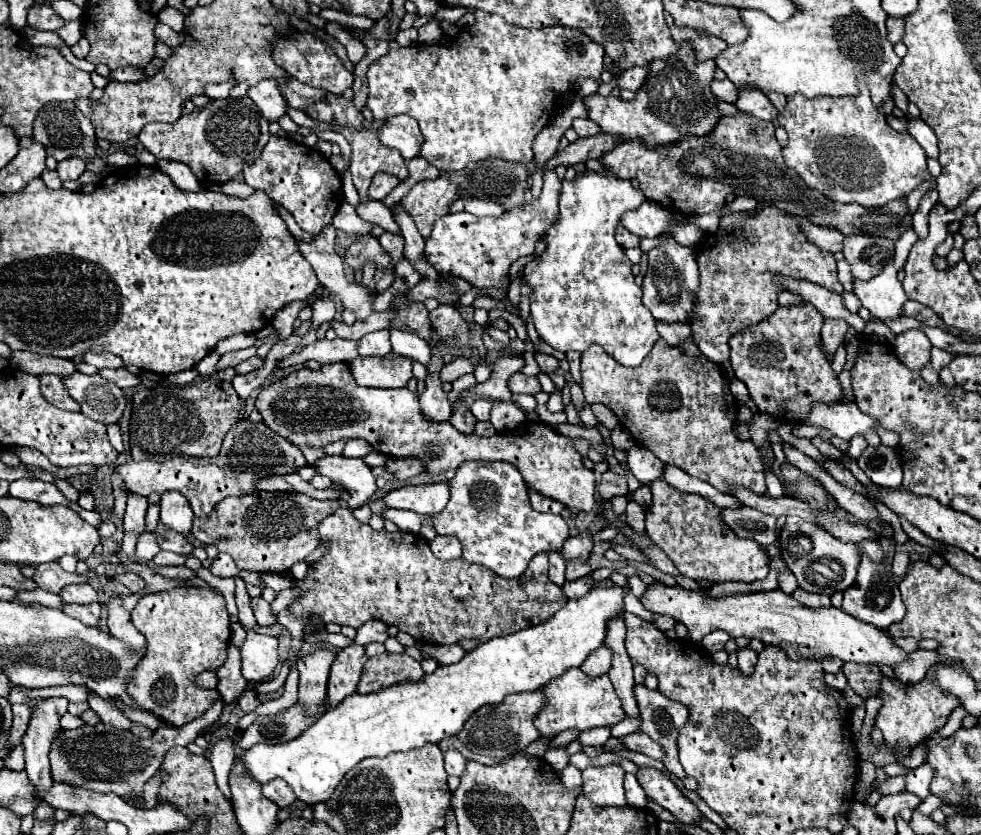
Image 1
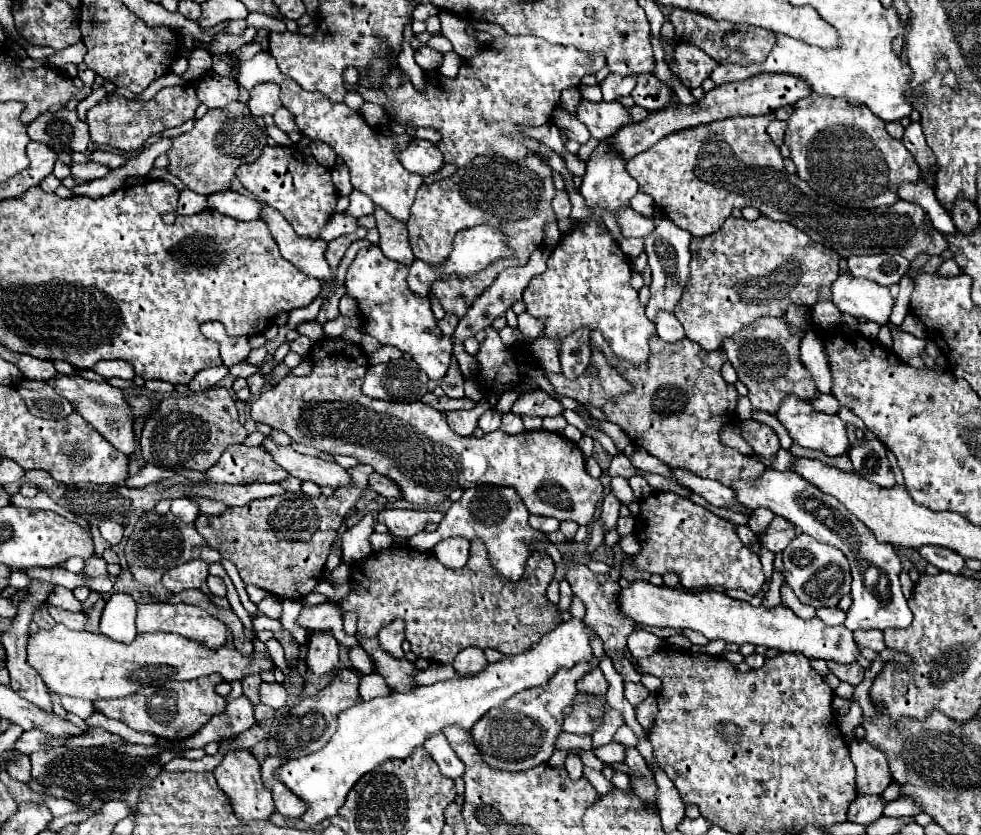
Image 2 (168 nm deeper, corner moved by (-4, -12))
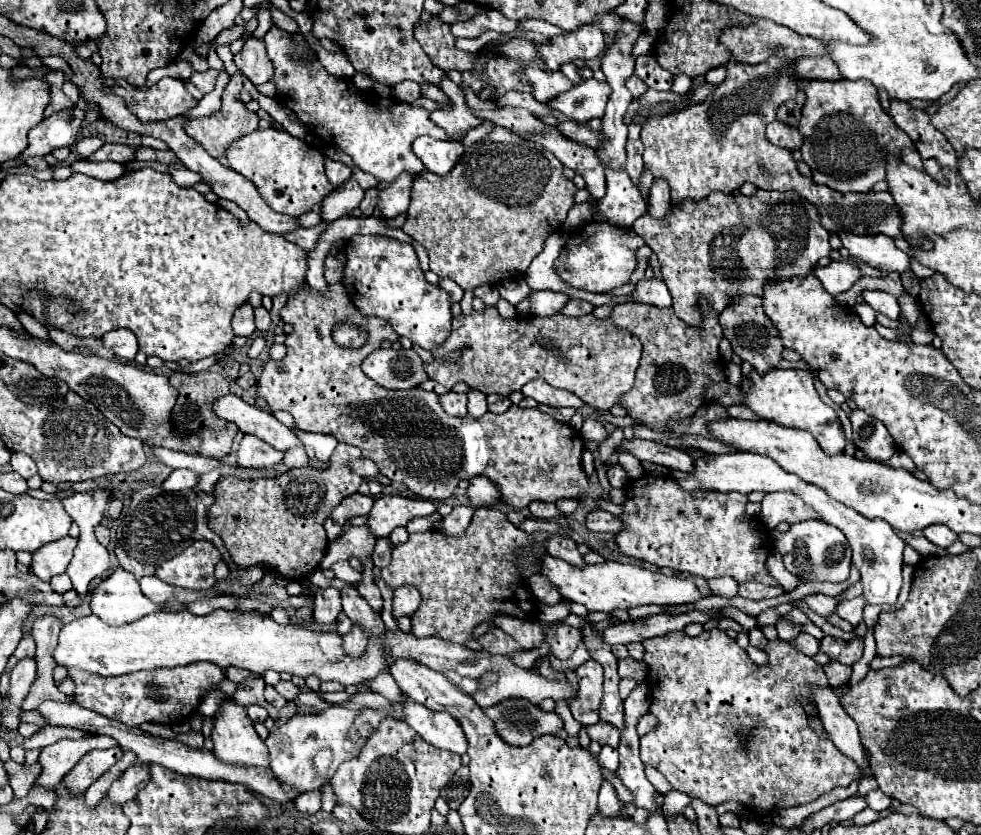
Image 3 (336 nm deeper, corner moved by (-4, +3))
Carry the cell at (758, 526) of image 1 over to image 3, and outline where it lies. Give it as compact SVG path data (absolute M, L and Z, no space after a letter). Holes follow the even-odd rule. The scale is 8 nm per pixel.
M769 493L761 501L761 519L767 529L775 529L779 523L801 523L813 517L817 517L813 509L807 509L807 505L791 493Z

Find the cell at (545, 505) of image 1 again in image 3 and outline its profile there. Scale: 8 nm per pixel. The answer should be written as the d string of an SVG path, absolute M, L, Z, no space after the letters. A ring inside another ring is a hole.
M533 501L533 505L529 505L529 511L537 519L551 519L551 517L559 517L561 515L555 505L541 503L541 501Z

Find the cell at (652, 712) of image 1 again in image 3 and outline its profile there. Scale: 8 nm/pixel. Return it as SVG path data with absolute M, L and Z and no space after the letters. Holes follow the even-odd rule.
M631 657L619 661L619 677L625 679L637 679L637 677L647 677L647 665L643 661L635 661Z

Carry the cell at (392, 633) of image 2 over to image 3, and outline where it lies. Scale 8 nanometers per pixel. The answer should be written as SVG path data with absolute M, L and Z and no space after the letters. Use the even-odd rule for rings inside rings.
M401 587L393 593L393 617L399 619L403 615L413 615L419 607L421 595L417 595L417 589Z

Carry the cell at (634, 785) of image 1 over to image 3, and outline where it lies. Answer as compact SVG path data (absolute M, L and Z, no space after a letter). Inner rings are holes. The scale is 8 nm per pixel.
M603 747L597 759L599 759L607 769L611 769L611 771L617 771L617 767L619 767L619 755L617 755L617 751L615 751L613 747Z

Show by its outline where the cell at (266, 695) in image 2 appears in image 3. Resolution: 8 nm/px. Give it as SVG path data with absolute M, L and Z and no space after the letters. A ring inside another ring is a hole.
M279 681L275 685L275 691L281 693L287 701L293 701L297 695L299 695L299 687L295 687L291 681Z

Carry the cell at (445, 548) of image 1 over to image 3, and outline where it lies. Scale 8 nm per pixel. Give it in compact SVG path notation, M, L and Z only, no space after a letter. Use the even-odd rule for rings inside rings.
M459 505L455 507L447 517L441 519L441 527L439 531L443 535L449 535L449 537L461 537L465 535L469 523L471 523L471 517L473 517L473 507L469 505Z

